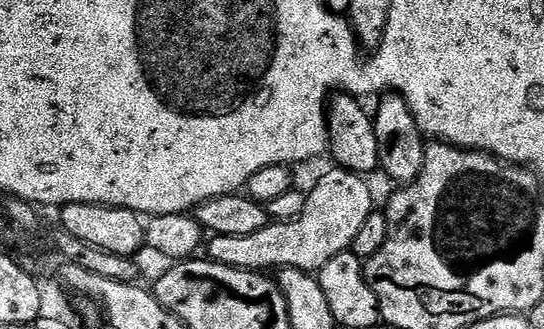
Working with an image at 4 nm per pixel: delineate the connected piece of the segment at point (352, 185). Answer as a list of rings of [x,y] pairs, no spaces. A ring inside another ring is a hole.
[[[340,166],[334,167],[334,169],[334,172],[327,173],[313,189],[308,189],[303,210],[295,219],[270,222],[263,230],[255,230],[255,234],[210,235],[207,240],[207,248],[209,244],[208,259],[219,262],[223,266],[242,268],[248,272],[298,268],[310,274],[320,273],[321,268],[327,266],[327,262],[331,262],[331,258],[335,258],[335,254],[343,254],[352,249],[355,234],[359,234],[363,222],[367,222],[367,218],[375,211],[373,192],[369,189],[368,182],[365,181],[368,179],[356,172],[347,172]]]

